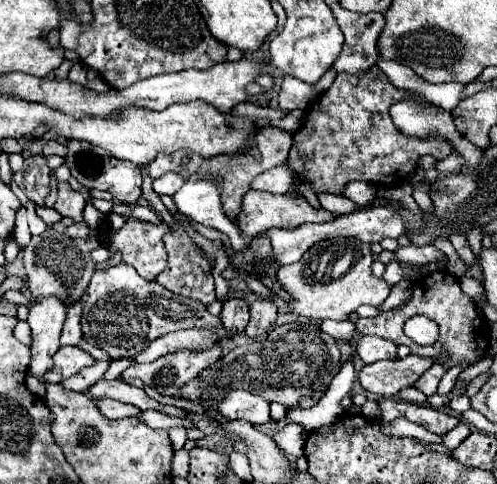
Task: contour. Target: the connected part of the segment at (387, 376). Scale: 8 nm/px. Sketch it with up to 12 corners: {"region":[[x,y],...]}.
{"region":[[406,356],[364,366],[358,380],[378,396],[412,388],[432,366]]}

